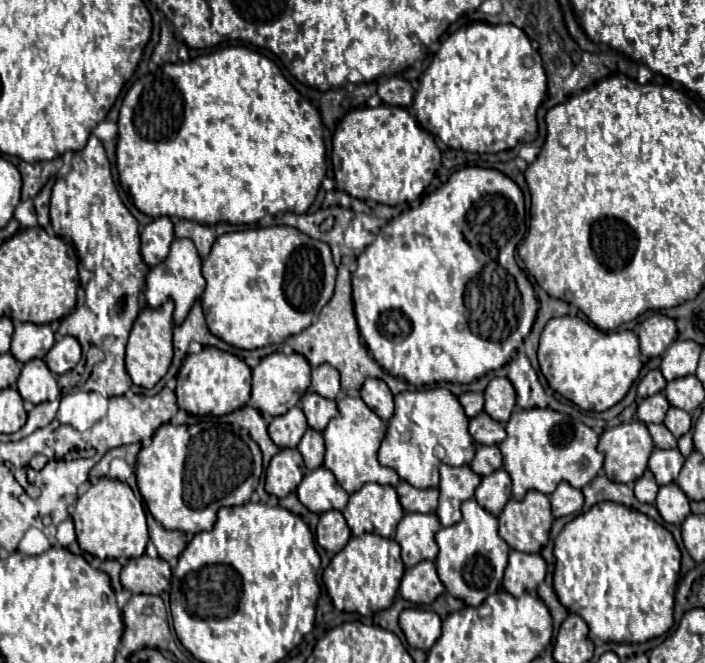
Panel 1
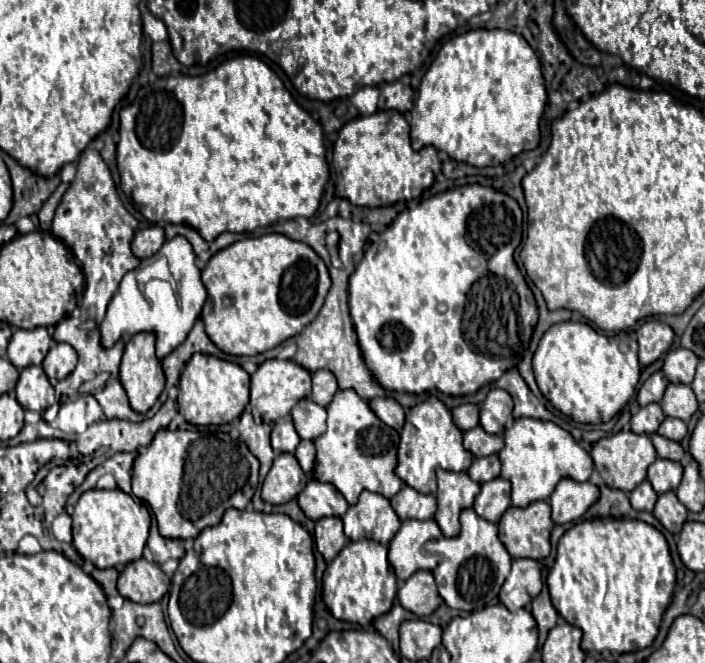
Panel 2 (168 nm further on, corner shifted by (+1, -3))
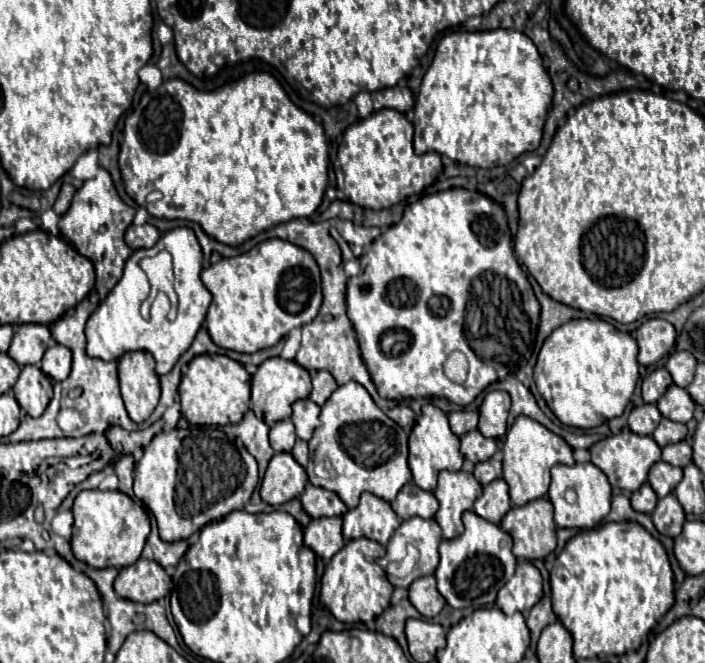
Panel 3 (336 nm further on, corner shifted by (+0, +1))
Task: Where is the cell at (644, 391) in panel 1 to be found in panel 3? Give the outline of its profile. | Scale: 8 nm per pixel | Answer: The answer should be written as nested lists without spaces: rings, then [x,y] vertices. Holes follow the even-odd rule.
[[[664,367],[654,369],[654,371],[642,381],[642,399],[644,399],[644,403],[656,403],[670,385],[672,385],[670,373],[668,373]]]

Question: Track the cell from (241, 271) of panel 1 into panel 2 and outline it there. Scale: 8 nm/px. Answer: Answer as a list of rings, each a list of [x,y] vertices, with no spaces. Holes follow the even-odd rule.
[[[277,233],[243,239],[229,245],[227,249],[219,251],[209,259],[201,277],[209,293],[201,313],[205,331],[209,339],[229,355],[259,355],[281,345],[289,337],[295,337],[305,325],[309,325],[317,317],[323,299],[331,287],[329,271],[321,257],[309,245]],[[223,297],[231,297],[233,303],[225,305]]]

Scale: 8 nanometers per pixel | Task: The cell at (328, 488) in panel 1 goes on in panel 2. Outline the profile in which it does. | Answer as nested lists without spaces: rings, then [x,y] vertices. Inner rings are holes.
[[[311,479],[305,485],[305,489],[299,493],[297,501],[299,501],[301,511],[313,521],[317,521],[321,517],[333,517],[333,515],[341,517],[349,507],[345,497],[333,485],[321,483],[317,479]]]

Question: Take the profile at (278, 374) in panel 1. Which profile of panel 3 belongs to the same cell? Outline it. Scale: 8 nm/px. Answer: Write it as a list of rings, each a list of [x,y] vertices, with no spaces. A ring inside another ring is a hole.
[[[282,357],[266,359],[262,365],[258,365],[258,371],[252,377],[252,411],[266,423],[288,419],[292,415],[292,403],[298,399],[306,399],[310,391],[310,375],[302,365]]]

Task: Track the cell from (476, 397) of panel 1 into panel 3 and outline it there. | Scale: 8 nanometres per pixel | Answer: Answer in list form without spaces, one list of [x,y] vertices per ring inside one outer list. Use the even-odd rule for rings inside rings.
[[[452,411],[448,415],[450,419],[450,429],[456,433],[456,435],[462,435],[462,433],[468,433],[470,429],[476,429],[478,425],[478,411]]]

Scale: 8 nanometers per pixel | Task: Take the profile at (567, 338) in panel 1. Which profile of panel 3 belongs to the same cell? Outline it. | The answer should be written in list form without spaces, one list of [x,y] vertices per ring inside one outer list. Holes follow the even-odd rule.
[[[572,319],[550,333],[534,367],[534,381],[554,415],[570,427],[598,427],[628,405],[638,383],[638,343],[602,319]]]

